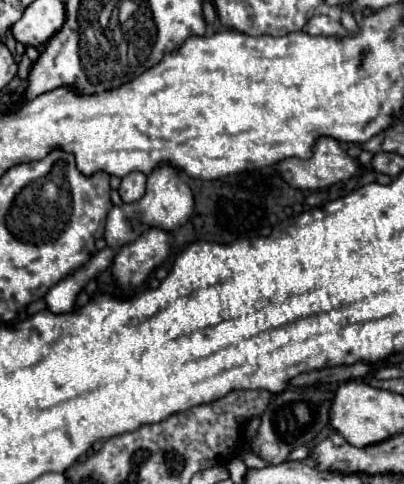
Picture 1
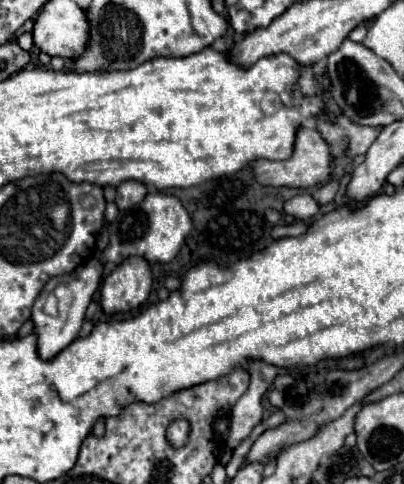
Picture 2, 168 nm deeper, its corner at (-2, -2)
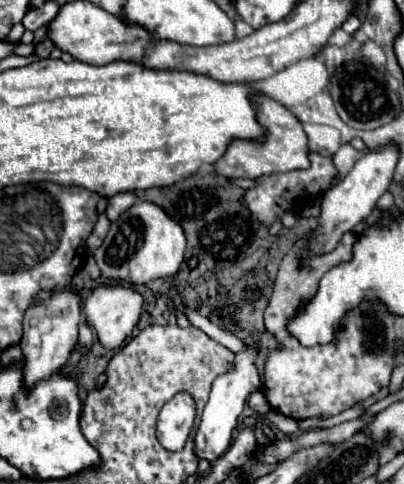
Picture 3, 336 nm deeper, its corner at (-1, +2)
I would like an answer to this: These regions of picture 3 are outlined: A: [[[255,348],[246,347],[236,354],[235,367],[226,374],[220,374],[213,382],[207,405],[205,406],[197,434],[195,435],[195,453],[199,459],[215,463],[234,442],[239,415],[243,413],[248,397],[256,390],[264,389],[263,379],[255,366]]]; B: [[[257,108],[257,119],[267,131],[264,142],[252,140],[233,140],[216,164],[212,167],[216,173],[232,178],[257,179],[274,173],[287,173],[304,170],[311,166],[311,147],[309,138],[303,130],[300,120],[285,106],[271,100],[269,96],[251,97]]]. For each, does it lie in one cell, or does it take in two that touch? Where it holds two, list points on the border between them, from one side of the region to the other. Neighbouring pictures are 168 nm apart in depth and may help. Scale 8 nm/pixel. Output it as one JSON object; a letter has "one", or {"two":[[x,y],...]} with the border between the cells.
{"A":"one","B":"one"}

